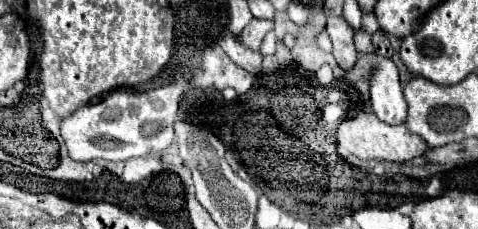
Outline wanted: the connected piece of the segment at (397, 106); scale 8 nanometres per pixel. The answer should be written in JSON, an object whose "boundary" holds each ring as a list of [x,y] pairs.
{"boundary":[[[361,53],[357,65],[347,73],[351,81],[369,77],[371,81],[371,107],[373,113],[389,123],[405,123],[407,119],[407,101],[399,85],[399,73],[391,59],[377,53]]]}

